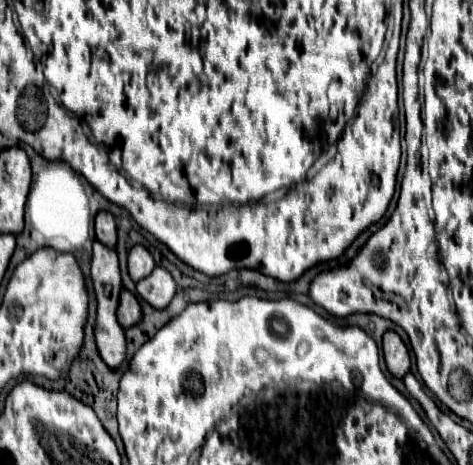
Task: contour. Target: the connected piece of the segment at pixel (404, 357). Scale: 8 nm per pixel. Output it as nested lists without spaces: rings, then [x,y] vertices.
[[[394,331],[384,333],[382,351],[384,351],[384,361],[386,361],[388,371],[396,379],[402,379],[410,371],[410,355],[408,355],[406,345],[402,343],[402,339]]]

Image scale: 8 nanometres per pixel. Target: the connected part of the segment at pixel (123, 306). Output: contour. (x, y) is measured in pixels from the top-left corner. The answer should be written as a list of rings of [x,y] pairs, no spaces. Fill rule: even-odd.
[[[122,289],[120,291],[120,301],[118,301],[118,309],[116,309],[116,317],[118,317],[118,323],[128,329],[132,325],[136,325],[136,321],[140,321],[140,305],[138,305],[138,299]]]

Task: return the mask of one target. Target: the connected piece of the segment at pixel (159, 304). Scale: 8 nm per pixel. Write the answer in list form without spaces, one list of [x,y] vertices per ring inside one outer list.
[[[156,267],[148,277],[136,283],[136,291],[154,309],[166,309],[176,293],[176,283],[166,269]]]

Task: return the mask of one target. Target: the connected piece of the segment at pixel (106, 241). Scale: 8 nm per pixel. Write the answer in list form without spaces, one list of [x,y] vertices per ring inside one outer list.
[[[100,211],[96,215],[96,239],[110,249],[116,245],[116,221],[108,211]]]

